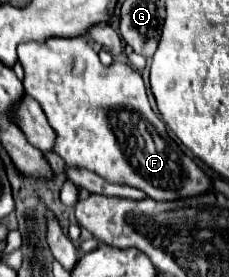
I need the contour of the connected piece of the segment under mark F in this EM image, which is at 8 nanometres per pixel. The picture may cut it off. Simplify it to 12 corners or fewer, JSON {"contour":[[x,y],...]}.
{"contour":[[81,37],[21,43],[55,153],[155,201],[213,179],[143,77]]}

